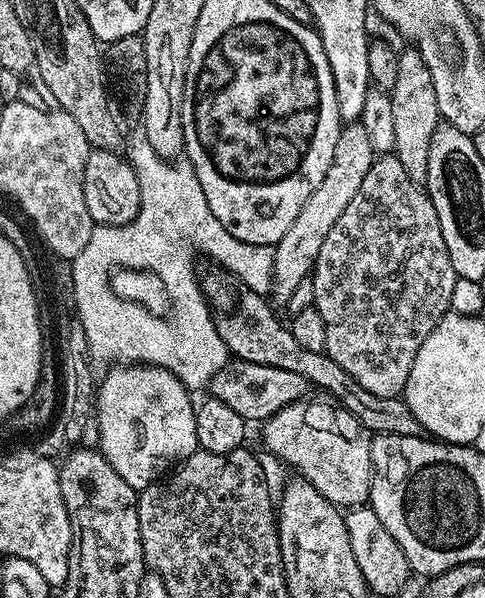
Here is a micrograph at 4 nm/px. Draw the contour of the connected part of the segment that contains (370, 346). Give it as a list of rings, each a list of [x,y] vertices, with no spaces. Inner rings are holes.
[[[383,154],[374,159],[355,198],[339,214],[339,222],[331,226],[311,277],[314,282],[312,307],[323,314],[323,326],[327,326],[325,351],[329,357],[339,362],[363,390],[371,390],[379,398],[401,396],[407,386],[407,374],[411,374],[411,362],[415,362],[415,354],[423,346],[423,338],[450,311],[451,290],[455,290],[459,278],[451,266],[447,242],[443,242],[443,230],[439,230],[439,218],[429,193],[403,170],[403,162],[397,156]]]

